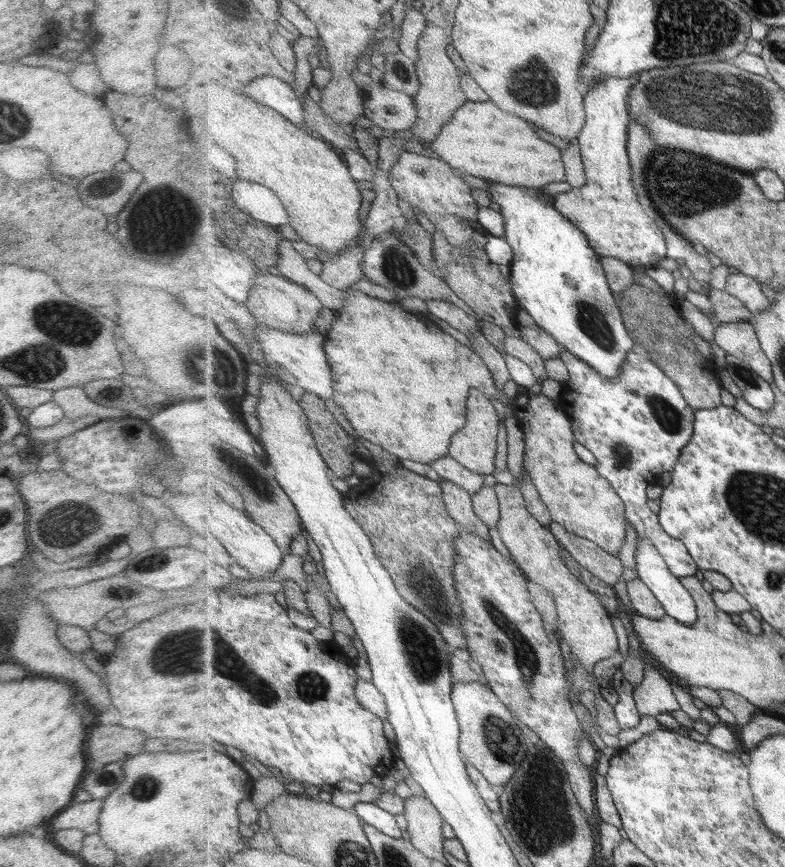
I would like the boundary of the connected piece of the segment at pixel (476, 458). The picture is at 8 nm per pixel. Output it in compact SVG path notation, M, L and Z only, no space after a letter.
M471 389L468 398L467 424L457 434L454 434L449 455L476 473L483 476L493 474L496 471L495 457L498 453L499 420L501 419L497 416L497 410L491 404L491 399L483 391Z

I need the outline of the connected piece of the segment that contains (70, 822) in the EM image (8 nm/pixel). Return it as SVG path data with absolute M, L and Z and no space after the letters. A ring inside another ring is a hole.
M92 799L85 802L71 802L63 811L59 812L51 821L53 830L76 828L86 835L98 832L98 817L102 799Z

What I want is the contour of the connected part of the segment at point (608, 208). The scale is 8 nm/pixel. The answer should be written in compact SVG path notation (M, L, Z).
M640 73L631 78L601 78L590 90L584 90L586 106L586 125L578 134L581 158L585 168L586 182L582 187L572 188L566 193L555 195L554 205L574 222L590 238L591 246L599 256L612 256L622 260L631 268L654 267L657 262L667 258L667 244L663 231L654 219L654 210L643 206L636 197L632 183L630 154L628 153L628 134L632 121L628 109L628 98L632 87L641 80Z

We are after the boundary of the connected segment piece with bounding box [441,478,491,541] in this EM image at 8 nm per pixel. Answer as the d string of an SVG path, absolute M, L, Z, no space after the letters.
M441 478L441 486L444 490L444 501L453 518L465 529L475 531L484 539L489 537L489 526L482 518L479 518L473 510L471 493L458 484Z

